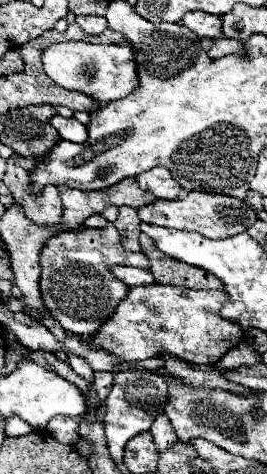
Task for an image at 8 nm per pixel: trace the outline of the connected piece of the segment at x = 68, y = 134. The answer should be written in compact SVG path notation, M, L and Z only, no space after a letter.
M54 115L54 117L50 119L50 125L60 133L62 139L72 141L72 143L84 143L86 137L88 137L86 127L84 127L80 121L76 121L74 117L72 117L72 119L66 119L66 117Z

